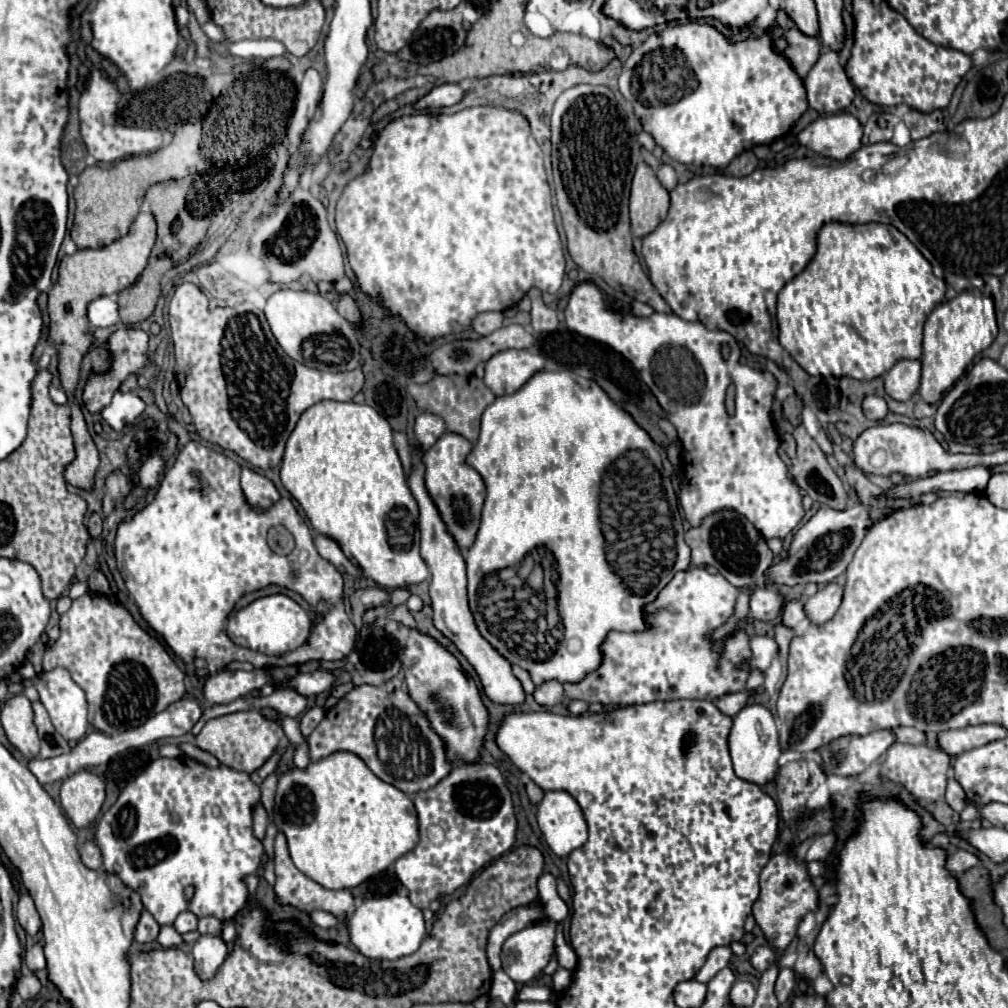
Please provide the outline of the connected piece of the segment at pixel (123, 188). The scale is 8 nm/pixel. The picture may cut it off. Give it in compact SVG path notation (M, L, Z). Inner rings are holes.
M199 122L181 124L175 132L175 138L169 146L141 156L129 156L117 162L115 166L103 170L99 166L87 166L79 174L79 184L75 186L75 224L71 228L71 238L77 248L99 248L115 242L127 234L131 222L139 214L143 204L145 192L149 186L171 180L183 178L203 170L203 154L201 154L201 140L203 140L203 126Z

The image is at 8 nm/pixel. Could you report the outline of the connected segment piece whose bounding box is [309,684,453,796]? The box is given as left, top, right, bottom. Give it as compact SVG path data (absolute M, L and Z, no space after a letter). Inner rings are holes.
M365 684L345 694L309 734L311 760L325 758L337 750L357 754L375 776L393 784L407 796L433 788L453 768L453 762L445 756L445 740L431 728L429 718L407 690L393 690L387 694L383 688ZM379 724L389 724L389 732L379 730Z

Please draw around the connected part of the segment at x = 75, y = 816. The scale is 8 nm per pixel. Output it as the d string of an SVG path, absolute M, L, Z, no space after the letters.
M79 770L63 780L59 800L71 822L77 828L87 828L105 802L105 780L89 770Z

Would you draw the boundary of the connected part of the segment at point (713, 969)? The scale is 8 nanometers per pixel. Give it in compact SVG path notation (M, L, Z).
M721 946L721 948L713 948L711 952L709 952L709 956L707 956L707 960L705 960L705 964L697 970L697 974L693 976L693 980L697 980L697 982L703 982L703 984L707 984L721 968L725 968L727 964L729 964L729 960L731 960L731 956L733 956L733 952L731 952L731 948L729 946Z

